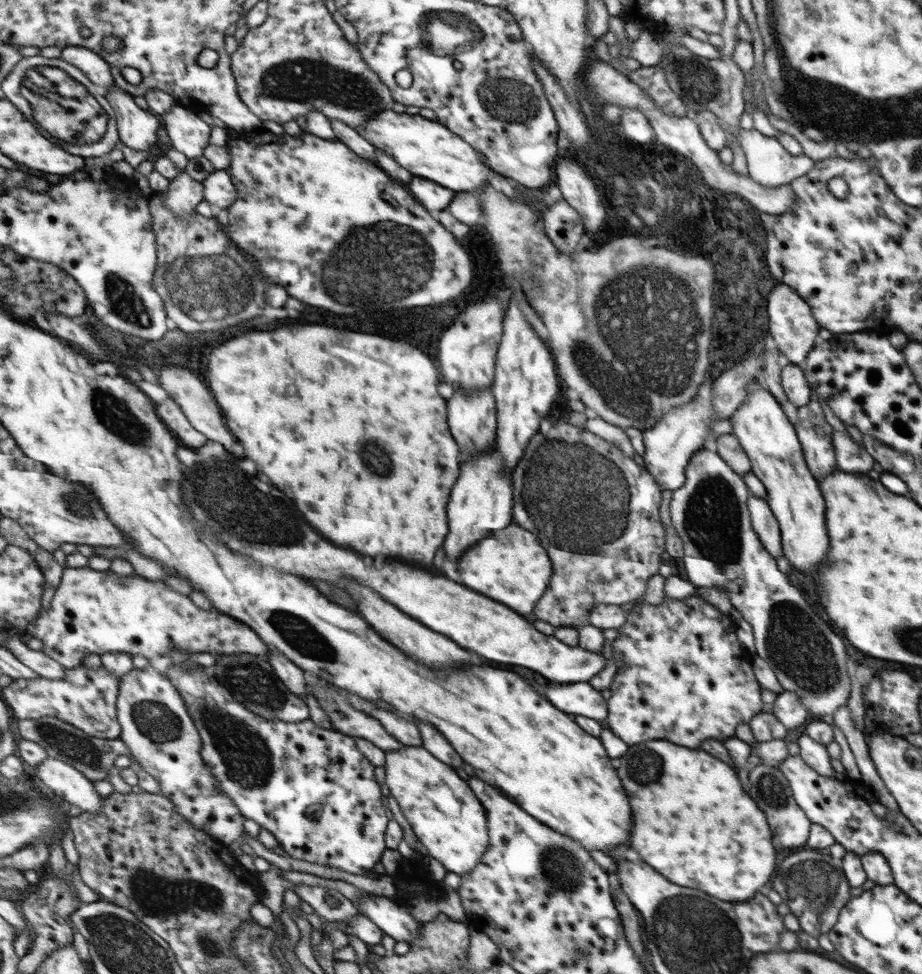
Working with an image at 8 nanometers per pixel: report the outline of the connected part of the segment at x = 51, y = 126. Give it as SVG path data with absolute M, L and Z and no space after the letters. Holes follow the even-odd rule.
M43 54L26 57L16 65L16 70L2 83L1 88L7 98L10 98L28 116L28 120L36 122L34 120L34 112L36 112L38 122L48 132L52 132L54 136L58 136L62 140L50 136L46 130L42 130L42 134L46 134L54 142L60 142L64 150L68 150L76 156L106 157L122 142L119 118L116 109L107 97L109 90L96 84L78 66L63 58L48 58ZM32 106L34 106L34 110L32 110ZM72 144L84 144L84 146L72 146Z

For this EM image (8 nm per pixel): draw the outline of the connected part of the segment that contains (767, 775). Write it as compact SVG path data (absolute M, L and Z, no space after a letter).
M756 766L750 772L750 790L748 790L750 798L758 804L758 808L766 814L766 820L770 826L774 826L774 836L780 840L780 844L784 848L796 848L806 844L808 839L808 832L810 830L809 816L804 811L798 808L799 803L793 797L793 789L789 785L789 779L782 774L778 766Z

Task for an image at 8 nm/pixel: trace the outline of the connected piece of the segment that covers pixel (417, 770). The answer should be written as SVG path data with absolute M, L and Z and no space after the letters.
M402 747L400 750L385 752L386 784L394 801L399 805L400 815L412 828L415 836L430 852L430 856L436 859L447 872L457 875L472 874L474 869L482 864L488 850L488 826L486 812L474 792L468 788L468 784L444 762L436 760L428 750L424 748Z

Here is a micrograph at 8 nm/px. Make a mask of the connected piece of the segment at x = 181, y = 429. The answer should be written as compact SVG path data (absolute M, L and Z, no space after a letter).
M169 397L170 400L165 400L158 408L158 412L162 414L162 418L166 418L166 424L180 436L180 440L184 440L184 445L194 448L202 448L208 444L208 436L202 434L200 430L196 430L196 427L192 424L192 421L188 419L188 416L184 413L184 410L180 407L180 404Z

